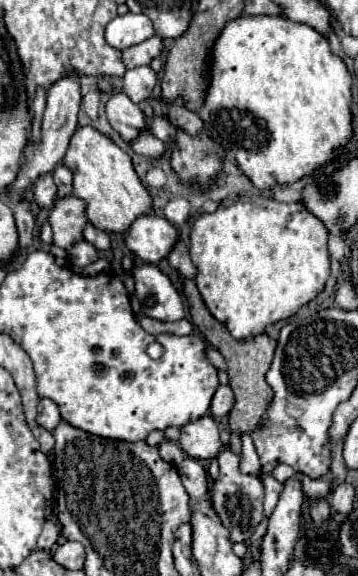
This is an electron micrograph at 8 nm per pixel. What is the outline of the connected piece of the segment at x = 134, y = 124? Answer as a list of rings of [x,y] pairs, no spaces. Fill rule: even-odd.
[[[116,92],[108,102],[106,102],[106,116],[110,126],[126,140],[130,142],[132,138],[138,136],[138,132],[146,126],[144,114],[140,106],[136,106],[124,92]]]

